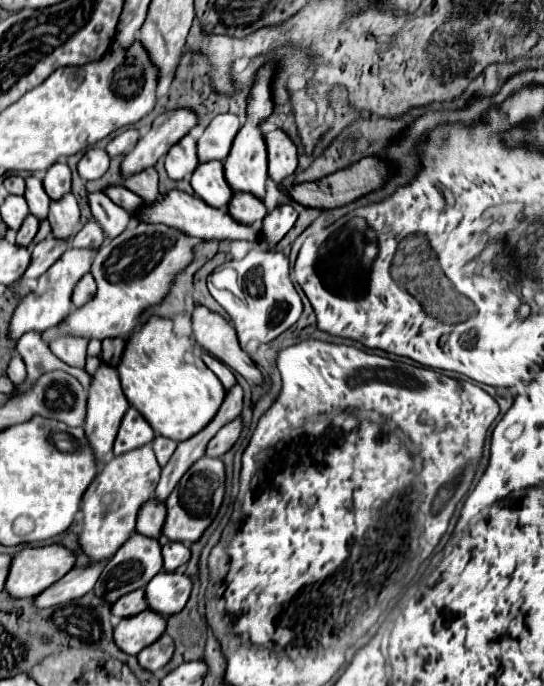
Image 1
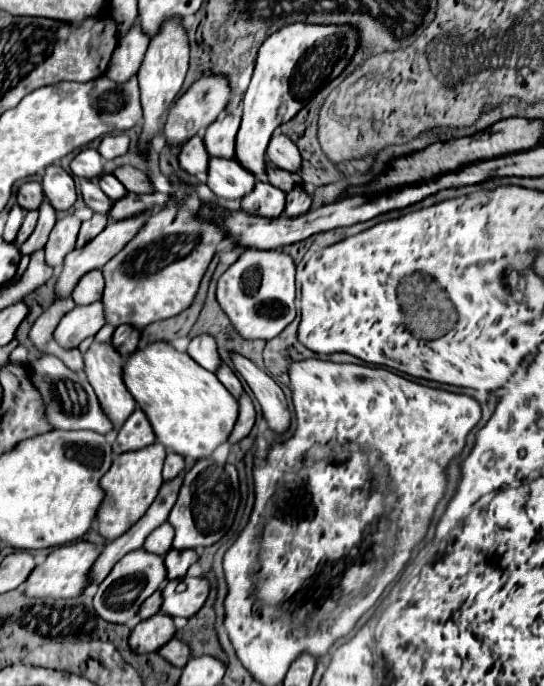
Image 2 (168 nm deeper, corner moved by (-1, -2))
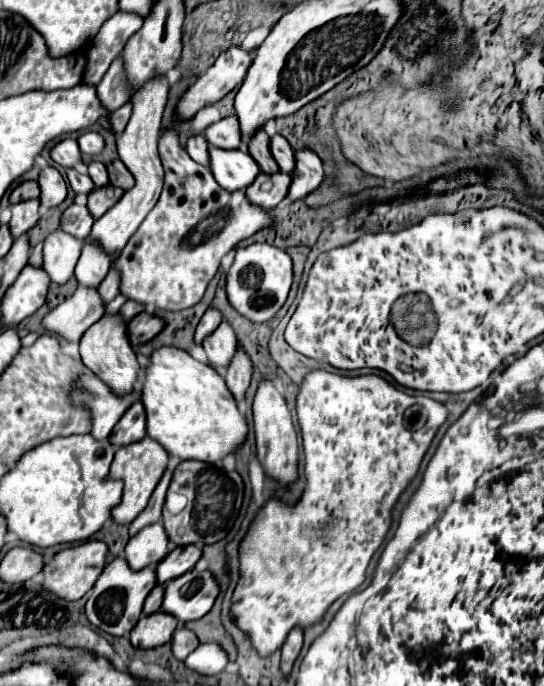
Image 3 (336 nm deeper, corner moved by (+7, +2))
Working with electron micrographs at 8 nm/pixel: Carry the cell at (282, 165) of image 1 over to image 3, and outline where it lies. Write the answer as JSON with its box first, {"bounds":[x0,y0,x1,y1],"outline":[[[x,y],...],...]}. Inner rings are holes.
{"bounds":[270,133,294,173],"outline":[[[276,133],[274,137],[270,137],[270,151],[272,151],[272,157],[276,159],[278,167],[284,173],[292,173],[292,169],[294,169],[294,151],[282,135]]]}

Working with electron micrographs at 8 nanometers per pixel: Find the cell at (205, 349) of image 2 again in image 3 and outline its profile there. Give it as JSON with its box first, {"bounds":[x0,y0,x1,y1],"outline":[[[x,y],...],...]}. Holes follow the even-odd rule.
{"bounds":[194,309,222,345],"outline":[[[208,309],[206,313],[204,313],[204,317],[200,319],[200,323],[198,323],[198,327],[196,327],[196,333],[194,333],[194,343],[196,345],[200,345],[218,325],[222,323],[222,315],[220,315],[220,311],[216,311],[216,309]]]}

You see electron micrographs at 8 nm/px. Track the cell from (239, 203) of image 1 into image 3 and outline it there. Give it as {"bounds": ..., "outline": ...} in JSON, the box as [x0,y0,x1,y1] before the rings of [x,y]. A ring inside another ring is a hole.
{"bounds":[246,173,290,211],"outline":[[[260,173],[254,179],[254,183],[246,189],[246,197],[250,203],[268,211],[274,209],[286,197],[288,185],[290,185],[288,173],[274,173],[274,175]]]}

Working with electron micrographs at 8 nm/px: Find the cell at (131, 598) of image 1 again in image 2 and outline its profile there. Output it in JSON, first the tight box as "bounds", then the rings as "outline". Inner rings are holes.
{"bounds":[140,591,162,619],"outline":[[[156,591],[154,595],[150,595],[150,599],[146,599],[146,603],[142,603],[140,607],[140,619],[150,619],[152,615],[156,615],[160,611],[160,605],[162,605],[162,593]]]}

